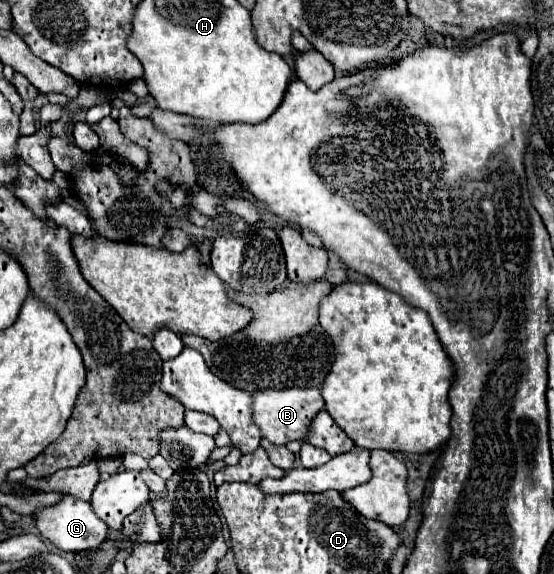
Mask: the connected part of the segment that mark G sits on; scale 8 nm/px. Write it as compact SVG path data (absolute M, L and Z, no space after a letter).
M65 496L53 508L37 510L35 518L37 518L37 530L43 534L43 538L47 538L49 542L53 542L57 548L65 552L81 552L81 550L95 548L105 540L107 530L109 530L107 524L97 514L93 514L91 504L75 496Z

